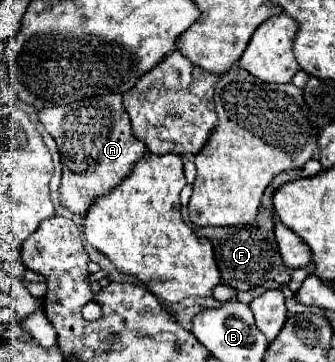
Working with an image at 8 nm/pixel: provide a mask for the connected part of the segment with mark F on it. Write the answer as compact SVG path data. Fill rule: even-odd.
M261 205L257 219L253 223L241 227L203 227L197 229L197 233L213 243L213 253L223 283L231 285L237 291L251 291L255 287L265 285L267 281L277 281L281 285L287 285L291 281L293 269L289 269L281 259L273 227L275 227L273 211Z

